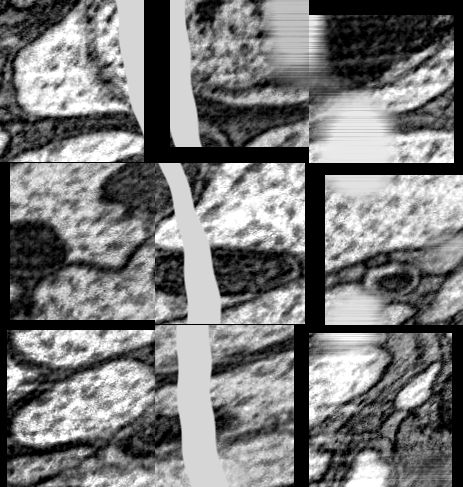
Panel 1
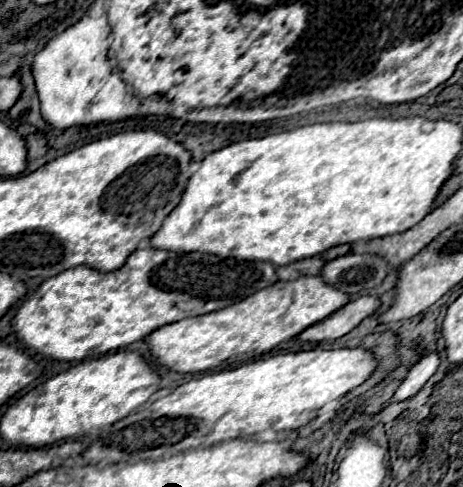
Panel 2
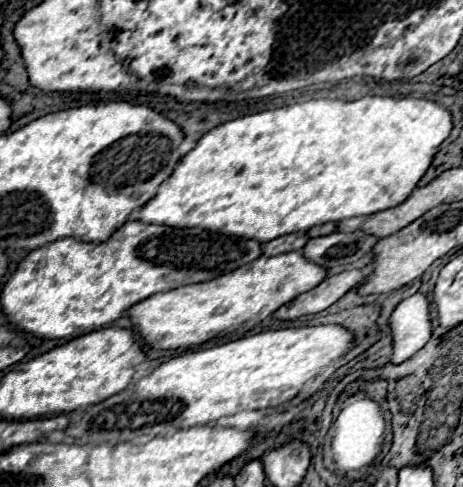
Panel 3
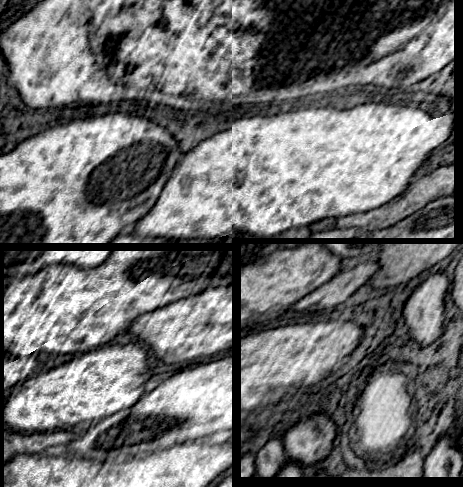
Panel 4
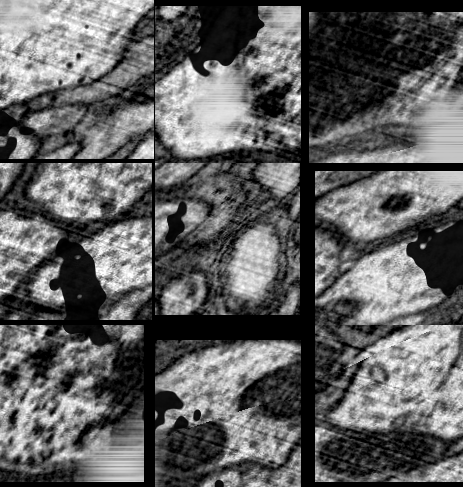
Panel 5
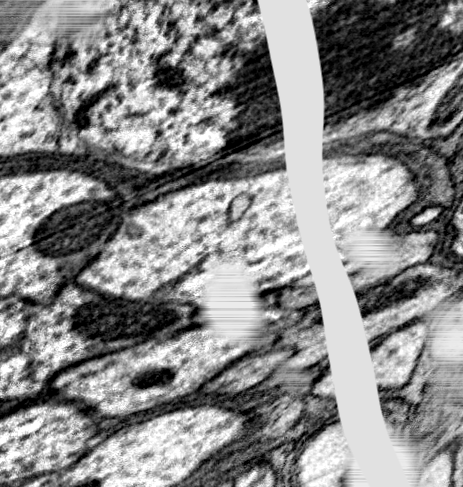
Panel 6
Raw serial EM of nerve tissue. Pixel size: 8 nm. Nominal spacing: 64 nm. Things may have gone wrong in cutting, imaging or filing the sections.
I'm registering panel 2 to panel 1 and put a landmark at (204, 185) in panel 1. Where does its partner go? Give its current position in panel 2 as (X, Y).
(192, 185)

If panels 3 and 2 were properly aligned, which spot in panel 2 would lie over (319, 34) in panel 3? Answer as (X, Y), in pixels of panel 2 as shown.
(333, 57)

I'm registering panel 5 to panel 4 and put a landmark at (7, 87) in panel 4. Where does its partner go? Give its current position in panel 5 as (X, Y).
(169, 141)

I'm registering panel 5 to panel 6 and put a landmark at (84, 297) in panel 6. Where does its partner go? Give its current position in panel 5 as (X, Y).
(323, 435)

